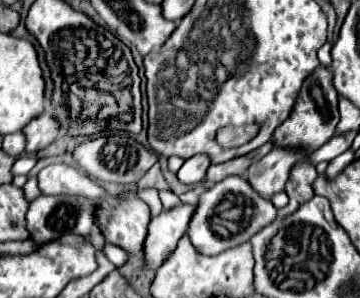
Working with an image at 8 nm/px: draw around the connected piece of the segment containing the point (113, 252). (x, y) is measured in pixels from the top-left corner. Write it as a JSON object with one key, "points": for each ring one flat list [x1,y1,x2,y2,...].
{"points":[[107,243,107,245,105,245,105,253,107,253,107,259,109,259,117,269,123,267,125,261,127,261,127,253,123,253,123,249,119,249,117,245]]}

